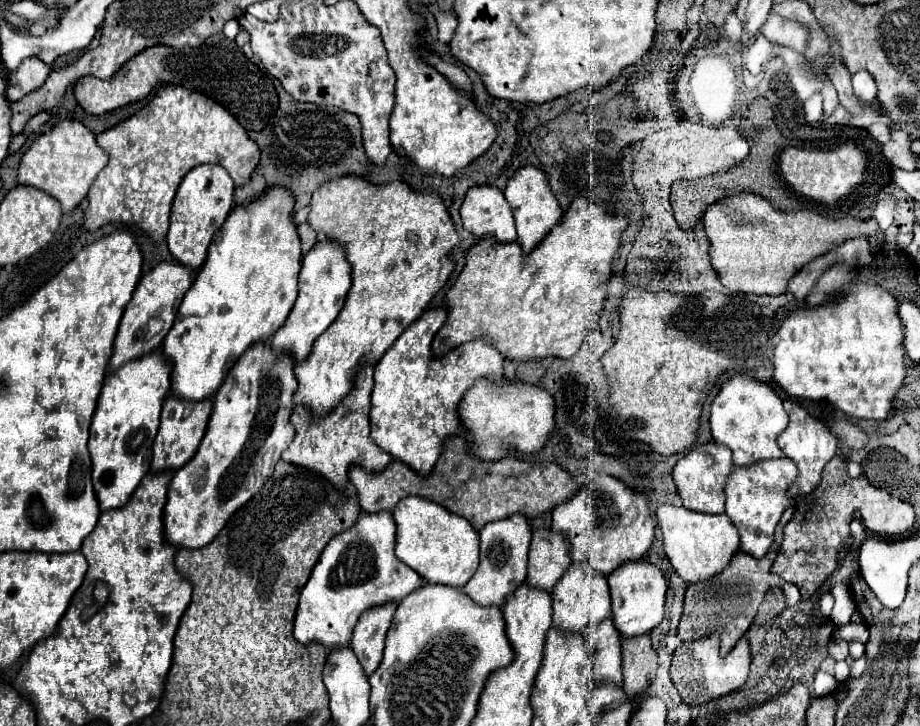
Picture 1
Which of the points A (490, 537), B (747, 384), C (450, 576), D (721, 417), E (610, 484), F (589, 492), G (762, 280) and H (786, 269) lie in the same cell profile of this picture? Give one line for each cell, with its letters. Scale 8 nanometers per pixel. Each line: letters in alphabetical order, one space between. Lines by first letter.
A
B D
C
E F
G H

